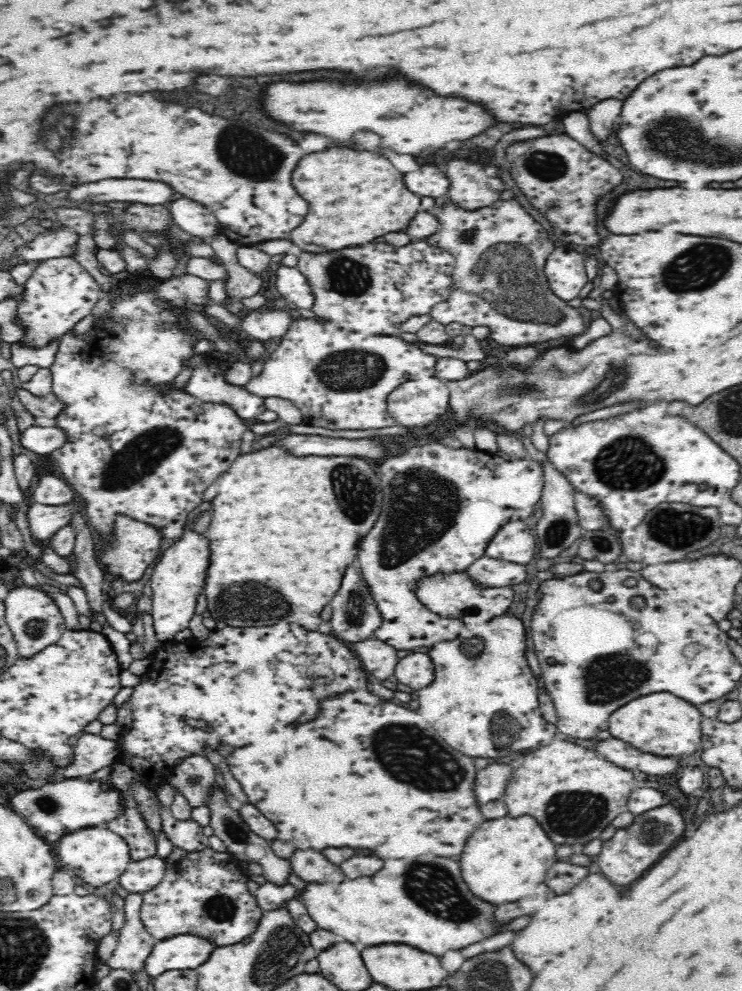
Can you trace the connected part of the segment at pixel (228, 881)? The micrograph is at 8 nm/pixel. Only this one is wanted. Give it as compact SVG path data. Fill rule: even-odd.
M210 847L203 852L188 853L180 862L168 863L161 882L143 895L141 923L158 941L192 933L206 937L218 947L238 944L256 932L260 919L265 916L265 911L259 908L255 894L250 894L248 890L249 879L244 876L243 867L244 864L235 855L227 851L214 852Z

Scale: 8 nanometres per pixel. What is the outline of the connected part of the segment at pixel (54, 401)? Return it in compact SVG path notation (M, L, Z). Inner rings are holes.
M21 387L16 390L16 393L24 408L26 408L26 412L31 414L34 419L44 418L44 420L55 421L68 408L66 401L54 392L50 392L45 396L35 396L32 392Z

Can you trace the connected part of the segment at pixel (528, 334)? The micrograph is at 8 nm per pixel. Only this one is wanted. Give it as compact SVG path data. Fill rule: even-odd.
M447 198L441 207L435 208L433 214L440 221L440 230L436 234L428 236L427 243L443 248L456 257L450 298L432 308L430 315L434 321L443 325L451 322L471 327L486 325L490 327L488 342L500 344L505 349L546 342L546 340L554 340L560 336L575 338L586 334L588 326L584 324L578 309L553 294L543 273L545 260L556 248L556 245L552 240L548 240L550 235L544 234L544 228L538 222L534 222L532 216L516 198L500 199L486 208L476 210L476 212L466 212L461 208L456 208ZM466 231L472 231L472 235L474 235L472 240L461 238Z

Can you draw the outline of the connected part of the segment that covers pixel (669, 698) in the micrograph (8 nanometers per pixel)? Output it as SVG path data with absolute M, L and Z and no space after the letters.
M656 692L632 700L626 706L612 712L612 716L608 718L608 730L614 738L630 742L642 752L664 758L682 759L682 756L692 756L698 750L698 744L702 740L700 726L703 718L697 705L670 692Z

